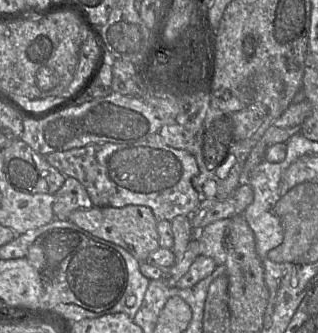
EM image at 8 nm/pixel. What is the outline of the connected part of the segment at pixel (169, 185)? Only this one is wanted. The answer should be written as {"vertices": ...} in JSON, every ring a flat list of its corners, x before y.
{"vertices":[[159,133,134,143,88,144,53,152,45,160,65,177,77,179,96,207,147,206,157,221,172,221,176,216,190,216,200,204,199,194,192,186,192,178,199,174,195,157,168,146]]}

